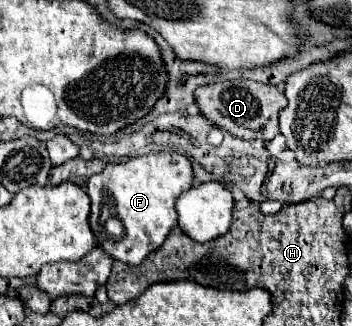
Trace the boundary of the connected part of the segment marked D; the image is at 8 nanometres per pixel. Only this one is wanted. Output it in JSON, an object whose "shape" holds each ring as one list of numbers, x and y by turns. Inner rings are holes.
{"shape":[[229,80,201,86,195,90,195,102,199,106,199,112,217,128,237,138,259,138,263,142,269,142,279,134,279,112,287,106,287,100,281,90,255,80]]}

